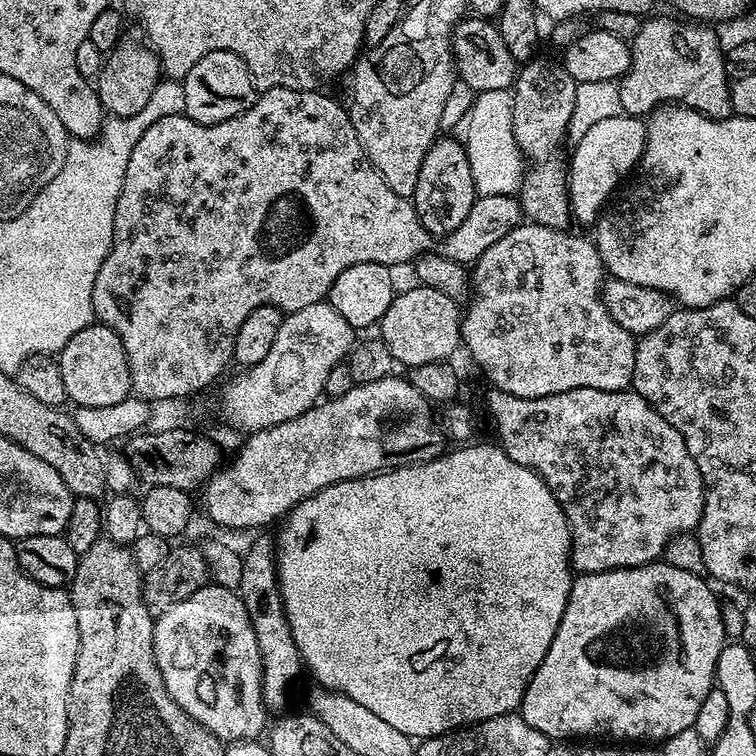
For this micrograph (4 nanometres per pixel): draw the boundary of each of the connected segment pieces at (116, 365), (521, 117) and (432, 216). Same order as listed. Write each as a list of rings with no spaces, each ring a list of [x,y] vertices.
[[[99,322],[87,324],[58,353],[62,370],[62,382],[66,382],[66,394],[71,403],[81,404],[85,410],[103,408],[111,410],[114,405],[129,399],[132,379],[128,355],[122,346],[122,338],[110,326]]]
[[[537,58],[527,61],[517,71],[512,98],[512,129],[521,153],[530,161],[524,174],[524,183],[520,185],[518,199],[520,211],[533,224],[567,229],[573,223],[572,203],[568,197],[569,161],[566,159],[566,148],[563,144],[568,140],[568,123],[574,114],[576,101],[576,80],[565,70],[563,63]]]
[[[437,139],[422,162],[422,170],[418,170],[418,186],[414,203],[416,213],[422,226],[433,237],[443,238],[448,233],[458,230],[462,222],[470,214],[470,206],[478,199],[474,186],[474,174],[470,174],[470,162],[459,139]]]

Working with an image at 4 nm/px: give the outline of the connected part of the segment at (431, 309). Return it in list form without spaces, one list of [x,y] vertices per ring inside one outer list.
[[[415,286],[405,292],[397,291],[392,297],[386,314],[378,325],[379,339],[390,350],[393,361],[397,365],[405,364],[411,370],[418,366],[426,366],[426,362],[451,361],[456,347],[461,347],[460,322],[462,308],[442,290]]]

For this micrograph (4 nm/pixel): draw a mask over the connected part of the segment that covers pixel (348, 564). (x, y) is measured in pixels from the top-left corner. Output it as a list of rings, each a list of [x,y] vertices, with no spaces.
[[[503,450],[495,451],[449,451],[421,464],[389,468],[374,476],[326,486],[301,504],[294,505],[279,525],[280,536],[275,537],[276,577],[290,622],[290,634],[294,634],[303,667],[312,671],[319,687],[354,698],[358,706],[366,706],[366,710],[378,714],[382,722],[413,738],[442,736],[469,724],[515,713],[532,675],[542,666],[542,658],[546,658],[550,650],[550,642],[554,642],[554,634],[558,634],[570,598],[574,579],[570,563],[572,539],[562,506],[558,506],[554,494],[537,472],[514,462]]]

